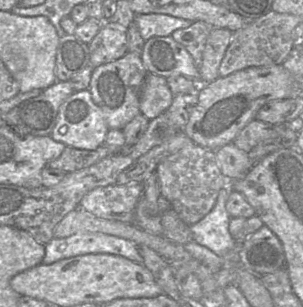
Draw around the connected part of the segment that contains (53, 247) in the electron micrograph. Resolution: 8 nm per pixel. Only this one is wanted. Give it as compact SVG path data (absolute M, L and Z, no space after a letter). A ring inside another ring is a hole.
M78 232L66 238L53 238L45 245L42 264L85 254L113 254L142 263L137 245L127 239L101 232Z

